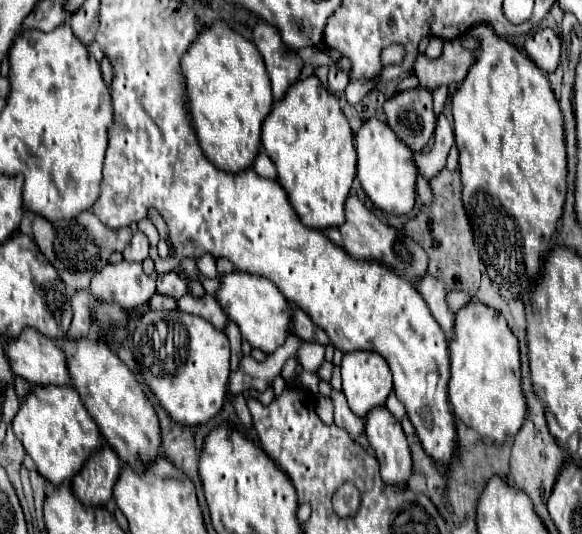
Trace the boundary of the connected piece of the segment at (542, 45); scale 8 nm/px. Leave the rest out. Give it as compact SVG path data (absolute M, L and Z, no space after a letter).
M550 28L534 30L524 42L524 52L546 72L554 72L560 62L560 38Z

